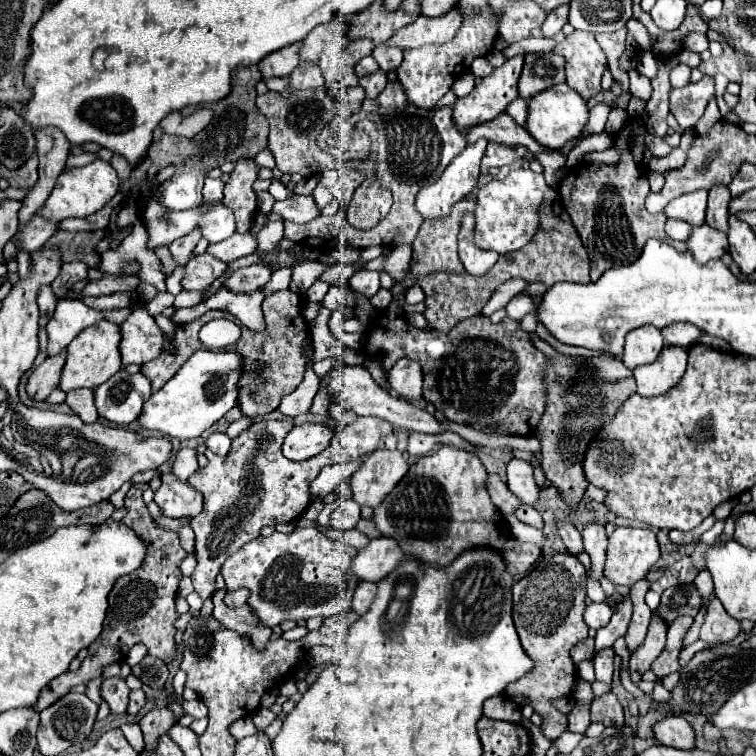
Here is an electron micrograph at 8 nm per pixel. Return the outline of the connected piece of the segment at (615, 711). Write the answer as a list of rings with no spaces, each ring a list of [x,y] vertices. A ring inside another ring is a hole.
[[[609,691],[601,697],[595,697],[591,703],[591,721],[605,723],[609,727],[621,727],[623,725],[623,709],[617,697]]]

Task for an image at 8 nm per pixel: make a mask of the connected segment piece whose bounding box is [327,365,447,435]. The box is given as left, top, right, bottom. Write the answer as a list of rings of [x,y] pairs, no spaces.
[[[343,365],[341,369],[337,371],[329,371],[331,379],[329,379],[329,391],[331,391],[331,399],[337,401],[343,409],[347,411],[353,411],[357,415],[375,415],[375,417],[381,417],[381,419],[387,419],[393,427],[403,427],[403,429],[413,429],[413,431],[419,431],[419,433],[429,433],[429,435],[439,435],[439,433],[445,433],[447,429],[443,427],[443,423],[427,413],[425,409],[417,409],[413,407],[411,403],[403,401],[403,399],[397,399],[393,395],[389,395],[387,391],[383,391],[371,377],[369,369],[363,367],[363,365]]]

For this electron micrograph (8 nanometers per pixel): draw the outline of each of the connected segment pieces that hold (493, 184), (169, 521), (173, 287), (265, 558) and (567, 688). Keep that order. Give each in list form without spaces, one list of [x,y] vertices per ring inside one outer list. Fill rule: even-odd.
[[[531,169],[509,171],[505,179],[493,179],[479,187],[477,207],[475,207],[475,231],[473,243],[485,251],[511,253],[523,249],[537,233],[541,223],[541,207],[545,201],[553,201],[557,193],[545,183],[543,175],[533,173]]]
[[[164,516],[155,518],[155,522],[157,523],[157,525],[159,525],[159,527],[163,527],[163,529],[169,529],[172,531],[177,531],[183,525],[190,523],[190,521],[190,518],[174,519]]]
[[[185,265],[183,267],[177,267],[175,271],[173,271],[173,275],[171,277],[167,277],[167,291],[169,293],[173,293],[173,295],[177,295],[183,287],[181,287],[181,279],[183,279],[183,275],[185,275]]]
[[[317,527],[295,529],[291,533],[277,533],[275,531],[271,537],[259,535],[257,539],[245,543],[237,553],[233,553],[223,563],[221,575],[223,575],[229,591],[237,591],[241,587],[249,589],[251,595],[247,599],[247,607],[255,613],[255,617],[259,619],[259,625],[273,629],[289,619],[301,621],[301,619],[311,619],[311,617],[331,617],[331,615],[349,611],[353,593],[345,593],[345,591],[353,591],[355,583],[357,583],[349,571],[349,565],[351,565],[351,559],[355,557],[355,553],[357,553],[355,547],[325,537]]]
[[[553,555],[549,559],[541,559],[539,563],[535,563],[535,567],[525,577],[521,577],[513,585],[513,621],[515,621],[515,629],[519,633],[519,639],[521,639],[521,645],[523,645],[525,653],[531,657],[535,667],[527,675],[523,675],[523,679],[517,679],[515,683],[507,685],[507,689],[503,693],[505,693],[505,697],[519,695],[519,697],[525,697],[529,701],[533,711],[543,717],[541,733],[549,741],[555,741],[567,729],[567,715],[557,711],[553,701],[561,699],[561,697],[571,697],[573,685],[577,681],[575,665],[571,661],[569,651],[571,651],[573,645],[587,639],[587,625],[583,621],[585,595],[587,595],[587,591],[585,591],[585,567],[573,555]]]

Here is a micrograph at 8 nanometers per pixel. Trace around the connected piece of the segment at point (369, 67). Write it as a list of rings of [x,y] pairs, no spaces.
[[[363,57],[357,65],[355,65],[355,73],[357,73],[357,77],[363,77],[363,75],[367,75],[367,73],[371,73],[371,71],[375,71],[379,65],[375,63],[375,59],[373,57]]]

